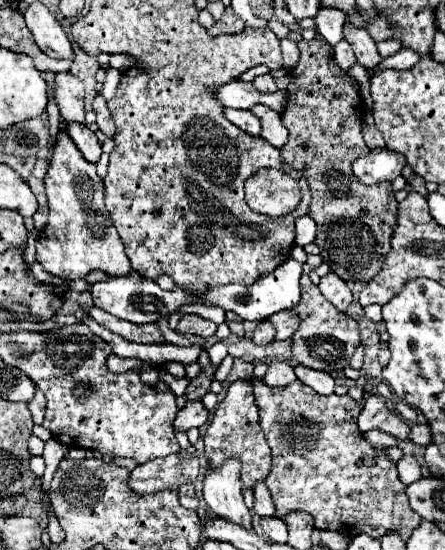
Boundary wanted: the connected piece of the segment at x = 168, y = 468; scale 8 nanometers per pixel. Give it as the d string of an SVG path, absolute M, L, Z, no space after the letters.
M195 447L181 449L177 455L163 459L151 459L143 465L137 465L129 477L129 489L137 495L151 495L161 489L171 489L197 479L199 461Z

